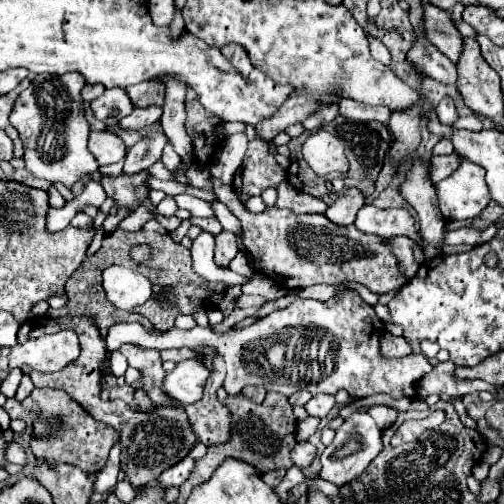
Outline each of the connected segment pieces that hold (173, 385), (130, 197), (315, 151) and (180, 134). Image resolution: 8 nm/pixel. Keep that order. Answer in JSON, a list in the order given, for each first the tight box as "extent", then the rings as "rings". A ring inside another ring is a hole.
[{"extent":[163,359,209,405],"rings":[[[185,359],[171,373],[167,373],[163,381],[163,391],[181,405],[189,405],[203,397],[207,377],[209,369],[203,361]]]},{"extent":[101,171,149,213],"rings":[[[141,171],[139,175],[119,175],[115,179],[103,177],[101,185],[105,187],[105,193],[109,199],[115,201],[115,207],[129,209],[129,213],[135,213],[137,207],[143,205],[145,199],[149,199],[149,185],[147,185],[149,173]]]},{"extent":[303,131,349,175],"rings":[[[317,131],[305,141],[303,157],[317,175],[331,171],[347,171],[349,167],[341,141],[327,131]]]},{"extent":[161,77,193,165],"rings":[[[165,77],[165,107],[163,107],[163,117],[161,117],[161,125],[165,135],[169,137],[169,143],[173,145],[173,149],[179,153],[179,157],[187,163],[193,165],[193,141],[185,129],[185,83],[181,83],[175,77]]]}]

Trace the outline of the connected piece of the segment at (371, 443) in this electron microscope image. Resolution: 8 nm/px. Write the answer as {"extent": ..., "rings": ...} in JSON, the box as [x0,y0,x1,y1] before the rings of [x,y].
{"extent":[321,411,383,487],"rings":[[[353,411],[345,417],[345,423],[337,429],[337,435],[329,447],[325,447],[321,455],[321,479],[335,483],[337,487],[347,485],[349,481],[357,479],[367,465],[373,461],[373,457],[383,449],[381,445],[381,429],[377,429],[373,417],[369,417],[363,411]]]}

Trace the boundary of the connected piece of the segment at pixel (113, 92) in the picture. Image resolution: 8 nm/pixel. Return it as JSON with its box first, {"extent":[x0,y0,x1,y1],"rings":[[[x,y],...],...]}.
{"extent":[91,87,133,127],"rings":[[[115,87],[107,89],[103,97],[95,99],[91,103],[91,109],[99,121],[103,121],[107,127],[117,127],[119,121],[133,111],[133,103],[129,101],[127,91]]]}

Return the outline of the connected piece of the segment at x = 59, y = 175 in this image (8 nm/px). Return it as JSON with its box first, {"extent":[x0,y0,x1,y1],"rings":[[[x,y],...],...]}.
{"extent":[11,73,99,187],"rings":[[[65,73],[61,77],[37,77],[29,89],[25,89],[11,113],[11,125],[19,131],[21,141],[25,145],[25,167],[39,179],[47,181],[59,181],[65,187],[73,187],[81,179],[89,179],[91,173],[99,171],[97,159],[93,153],[89,153],[87,143],[89,143],[89,133],[91,127],[83,115],[83,99],[81,99],[81,89],[85,87],[85,79],[79,73]]]}

